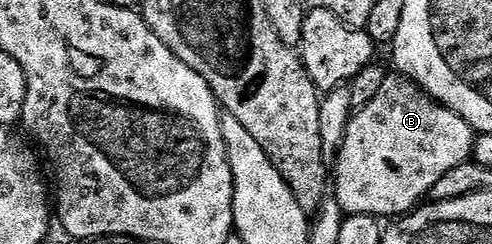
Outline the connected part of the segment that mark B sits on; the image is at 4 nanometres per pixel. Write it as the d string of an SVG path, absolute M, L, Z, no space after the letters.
M389 76L386 80L386 84L382 84L382 92L378 92L378 96L374 96L374 100L370 100L370 104L366 104L360 110L355 111L352 115L352 119L348 121L344 143L342 143L339 150L337 150L334 155L335 200L341 210L344 211L345 215L370 214L381 220L392 220L397 216L403 216L417 209L417 207L431 195L434 184L438 184L440 177L446 176L446 172L450 172L450 168L458 168L458 164L467 162L472 158L473 145L473 128L470 124L466 124L466 120L462 120L462 116L450 112L450 108L446 108L440 102L435 102L435 100L432 99L418 83L412 81L412 79L403 76Z

